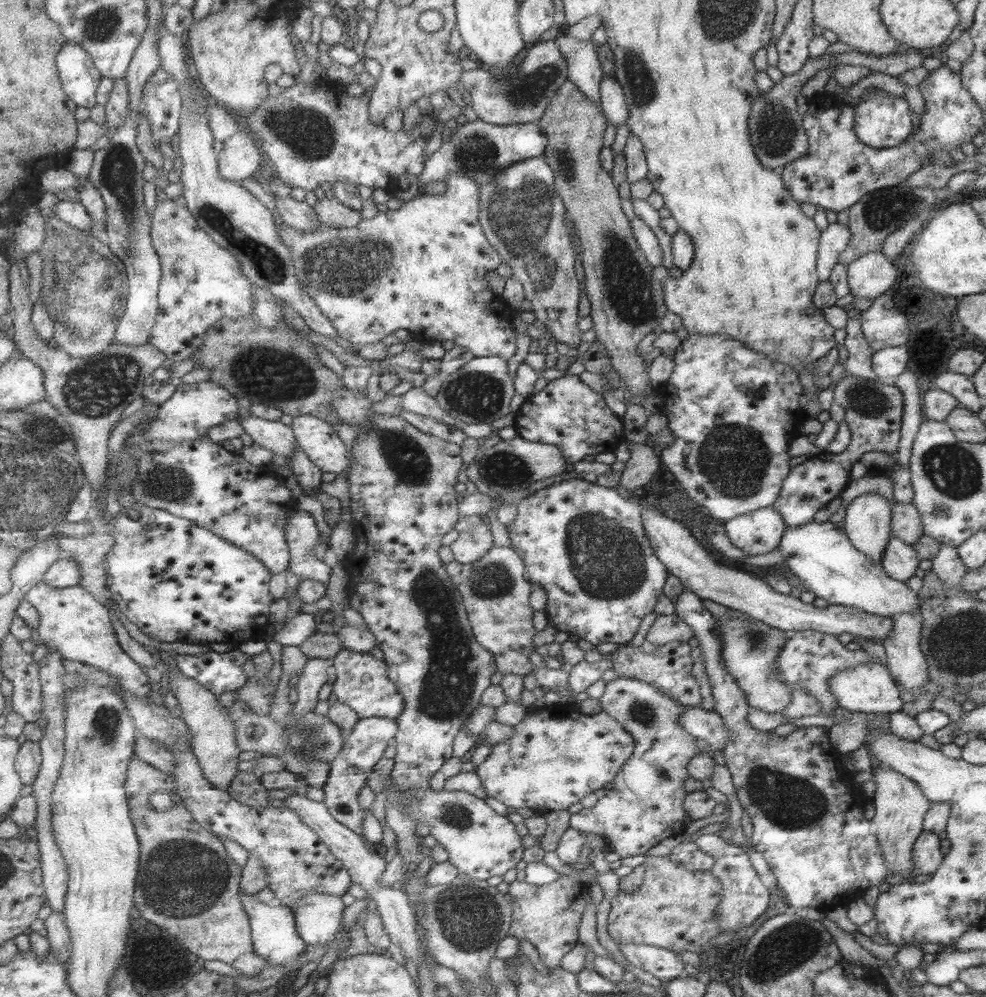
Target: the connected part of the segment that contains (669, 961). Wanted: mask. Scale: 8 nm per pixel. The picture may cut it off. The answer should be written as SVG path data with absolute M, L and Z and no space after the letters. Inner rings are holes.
M617 944L619 951L631 966L645 970L659 981L670 981L685 973L687 965L676 952L647 944Z

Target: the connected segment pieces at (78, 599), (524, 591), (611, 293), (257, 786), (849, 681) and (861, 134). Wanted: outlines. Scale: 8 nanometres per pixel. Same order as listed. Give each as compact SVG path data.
M41 582L28 592L26 598L40 612L41 620L37 633L41 643L58 650L65 659L86 663L120 677L121 686L142 699L151 700L149 676L143 672L142 666L124 651L116 635L109 607L97 600L92 592L83 586L59 588Z
M495 546L483 559L473 564L464 564L461 576L456 580L457 586L463 593L477 640L496 656L498 672L503 675L512 672L524 676L534 672L531 654L537 650L534 640L538 631L533 626L533 582L525 580L525 572L527 572L526 560L516 549L511 546Z
M568 80L560 86L560 90L557 91L539 123L549 139L544 154L551 168L556 172L557 194L566 204L568 216L572 218L582 246L581 260L585 274L585 291L591 304L589 316L593 323L595 340L599 340L607 350L612 369L617 372L626 386L625 393L637 397L644 395L643 390L650 382L647 363L643 361L643 354L636 352L637 345L660 324L666 309L662 294L663 287L659 282L654 281L652 266L647 264L644 254L639 250L638 244L635 244L636 238L631 234L629 222L619 208L621 198L617 196L615 183L600 164L600 150L603 148L601 138L607 124L607 118L601 110L599 106L592 104L592 100L588 100L572 80Z
M253 770L239 772L228 791L232 798L255 809L266 808L271 804L269 790L262 784L261 775Z
M861 663L851 668L844 668L832 674L827 680L828 689L834 696L839 707L850 712L897 712L903 705L899 692L895 687L894 678L886 666L879 663Z
M892 94L883 97L869 97L860 100L854 107L853 130L856 137L871 148L889 148L902 143L911 132L909 120L908 102L902 97L891 97Z

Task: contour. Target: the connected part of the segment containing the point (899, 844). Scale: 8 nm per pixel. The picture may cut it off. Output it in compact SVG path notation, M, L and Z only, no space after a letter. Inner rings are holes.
M872 761L871 782L875 783L875 794L870 800L875 807L875 816L870 822L882 852L882 858L885 859L890 874L901 874L902 881L904 878L915 877L915 874L912 874L912 860L910 860L912 844L922 831L923 818L931 803L917 788L917 784L893 772L891 768L881 766L881 763Z

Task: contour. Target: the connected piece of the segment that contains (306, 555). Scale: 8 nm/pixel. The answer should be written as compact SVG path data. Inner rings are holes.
M302 508L293 510L286 534L292 550L292 562L287 570L294 572L301 581L313 579L327 584L332 568L313 552L321 536L319 530L318 521L310 512Z

